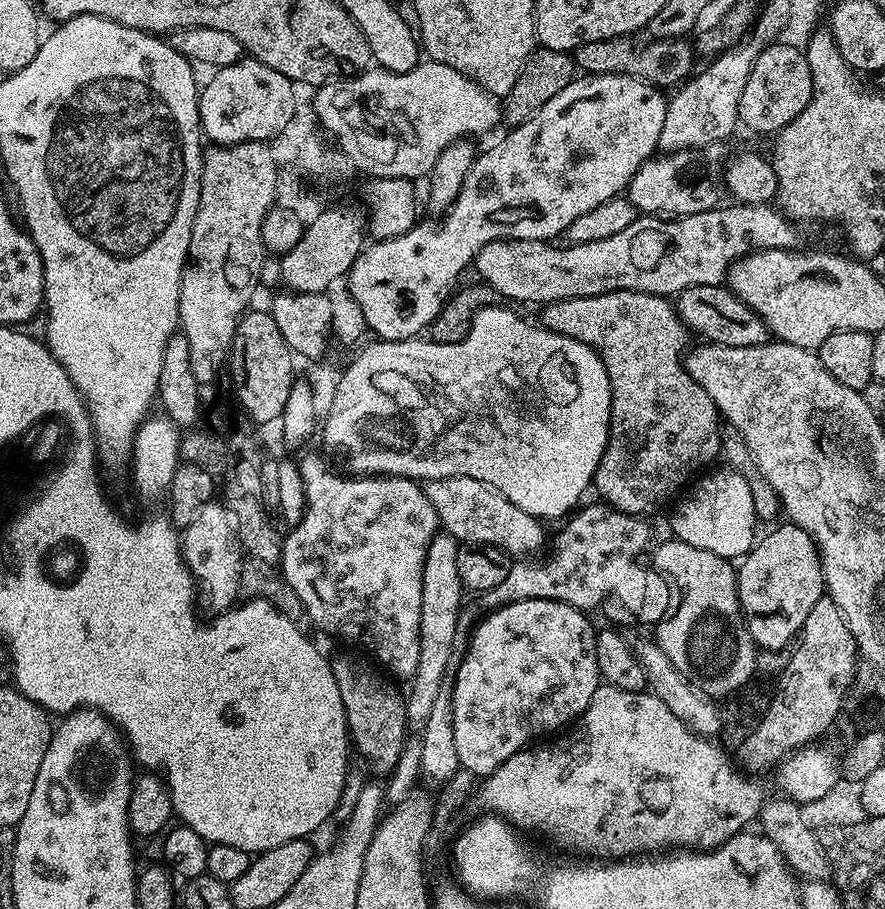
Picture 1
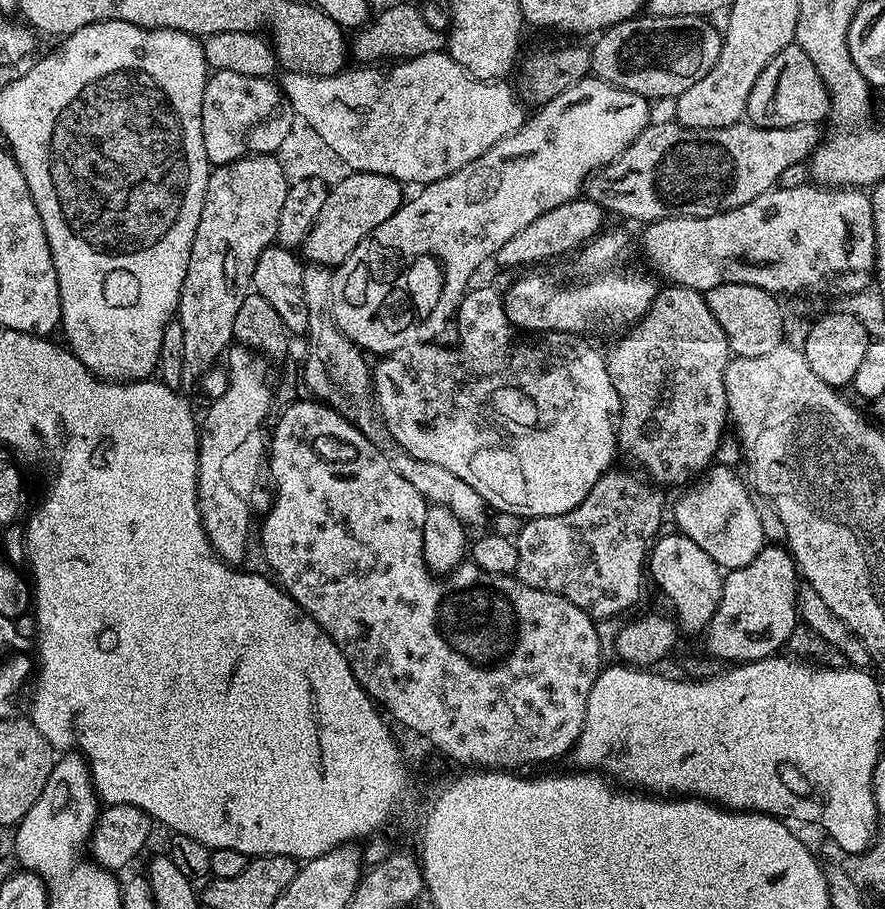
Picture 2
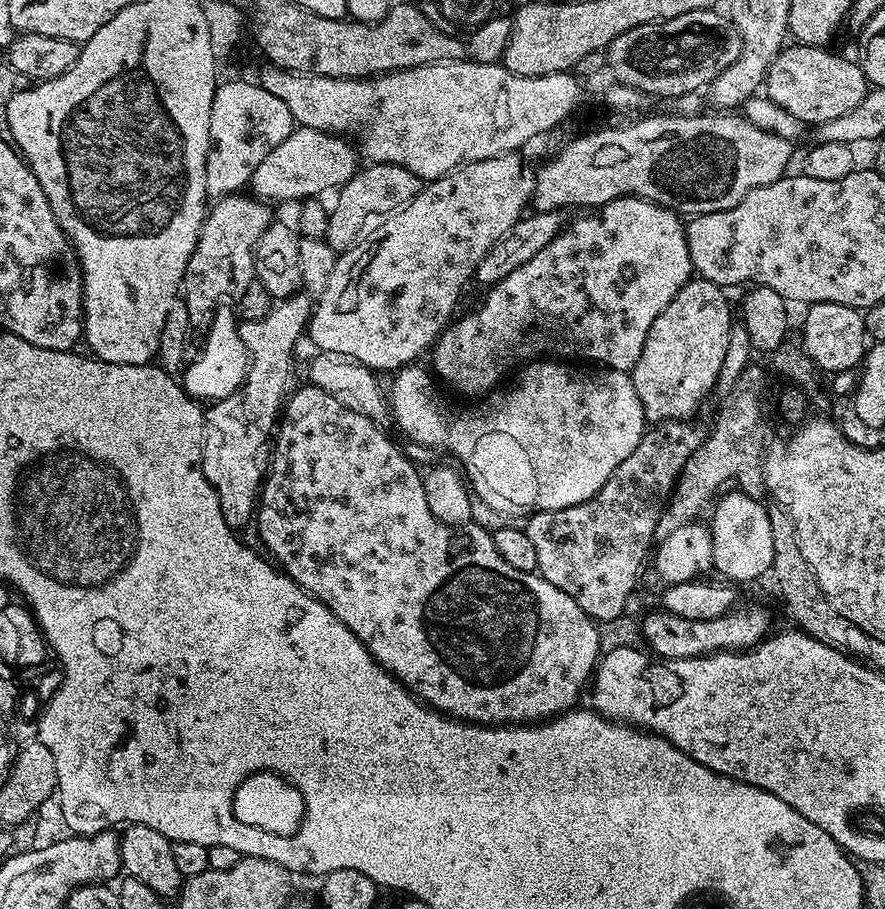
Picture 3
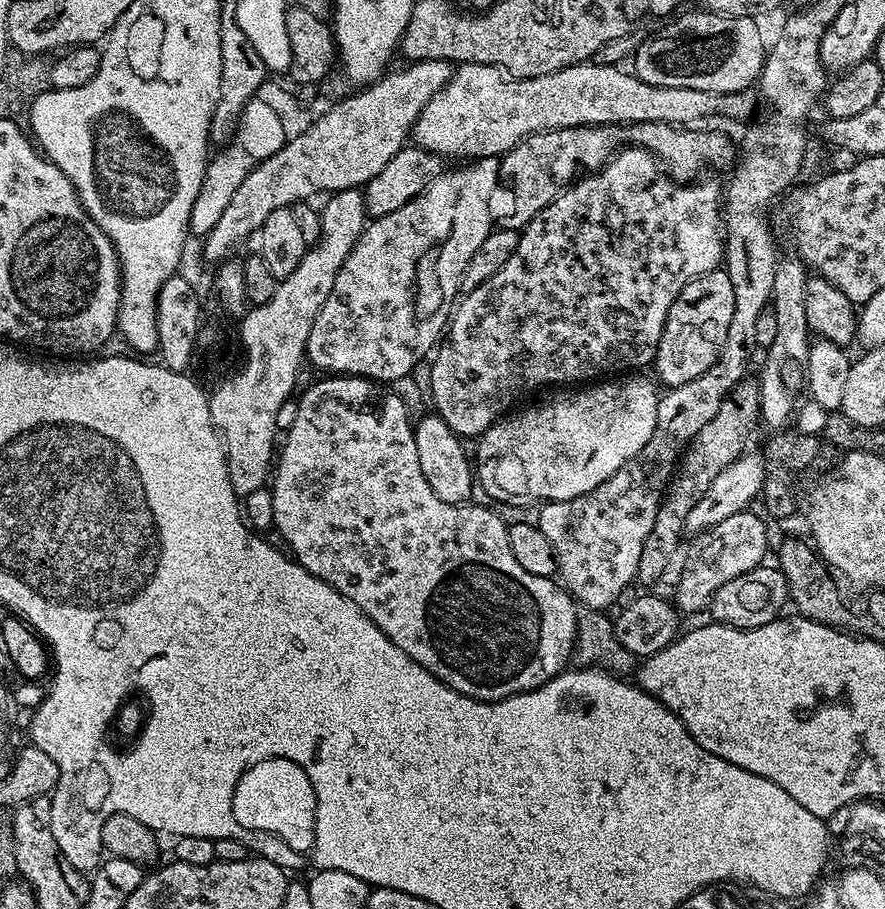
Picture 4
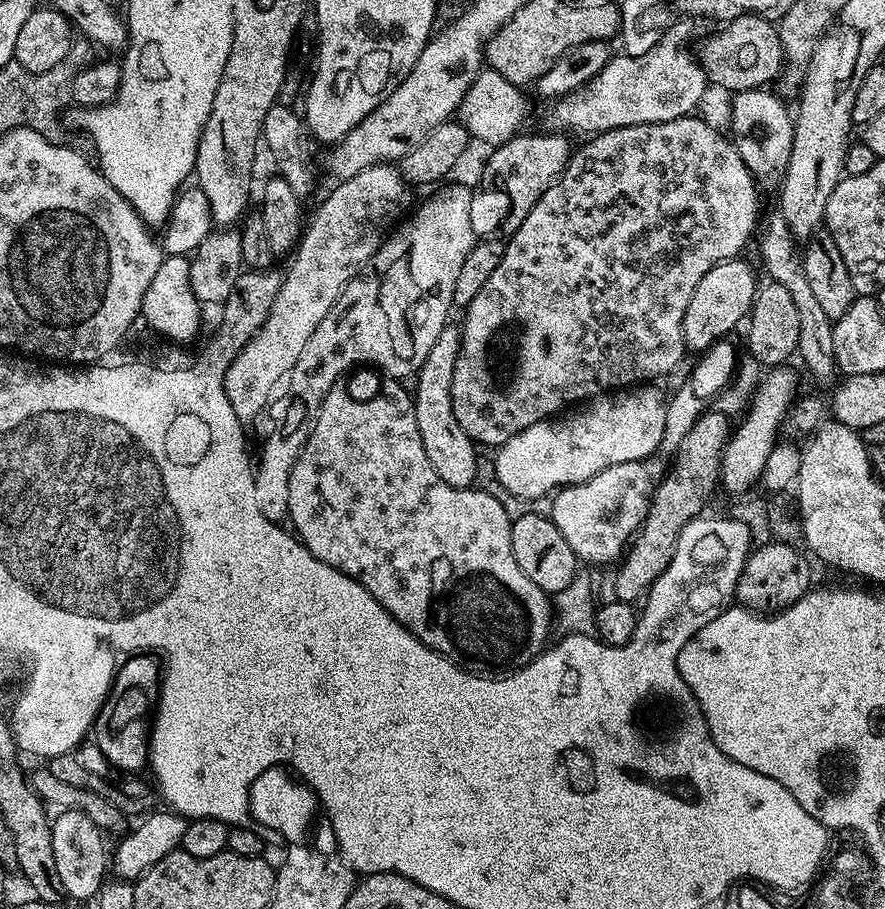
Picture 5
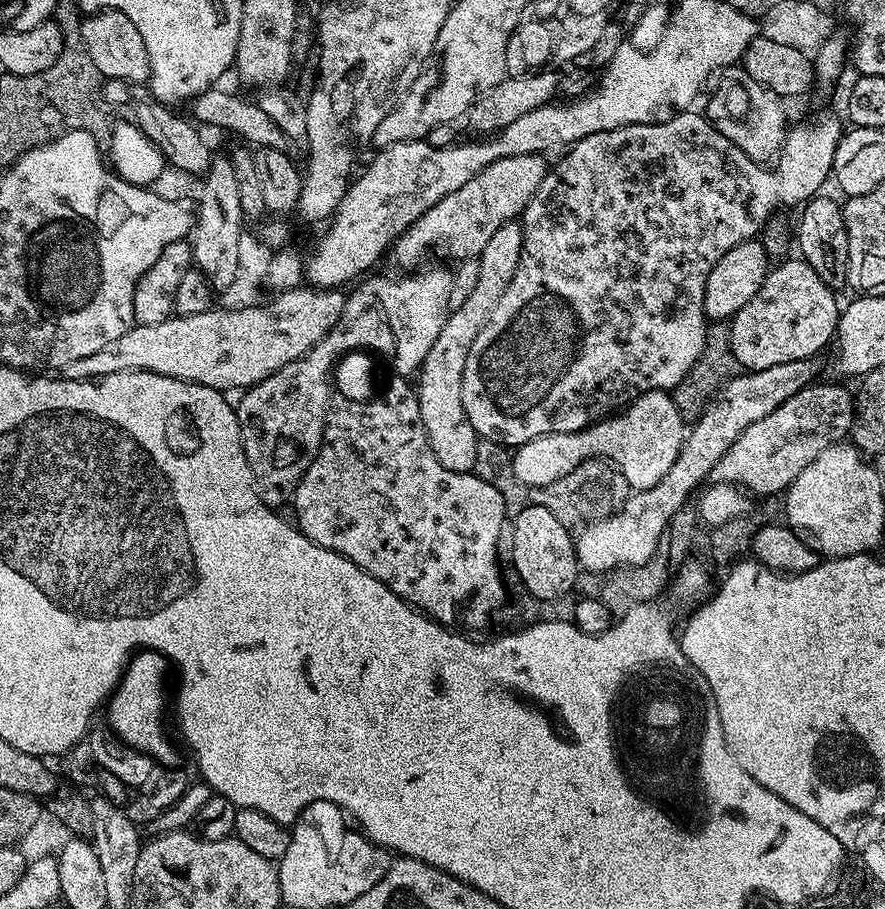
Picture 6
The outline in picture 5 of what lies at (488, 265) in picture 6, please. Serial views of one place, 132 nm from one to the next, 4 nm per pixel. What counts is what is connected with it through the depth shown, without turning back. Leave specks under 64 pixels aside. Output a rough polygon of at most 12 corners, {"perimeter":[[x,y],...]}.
{"perimeter":[[446,326],[415,373],[418,434],[455,488],[476,484],[477,445],[450,382],[460,328]]}

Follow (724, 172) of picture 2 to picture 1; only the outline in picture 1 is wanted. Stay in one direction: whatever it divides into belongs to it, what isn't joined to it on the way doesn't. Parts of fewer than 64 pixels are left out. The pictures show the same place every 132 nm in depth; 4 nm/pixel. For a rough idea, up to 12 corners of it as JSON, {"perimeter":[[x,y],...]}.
{"perimeter":[[721,142],[653,155],[626,189],[637,213],[709,212],[726,192]]}

